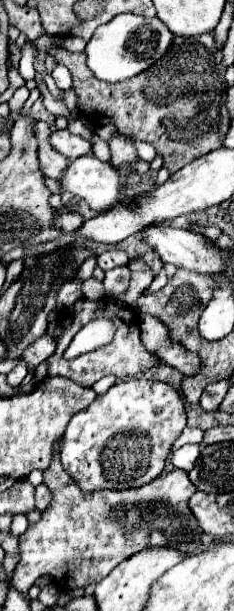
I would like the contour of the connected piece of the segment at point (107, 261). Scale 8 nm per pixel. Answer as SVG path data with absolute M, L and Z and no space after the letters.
M112 248L108 252L102 252L98 256L98 266L106 272L106 270L112 270L116 266L126 266L128 264L128 254L120 248Z

